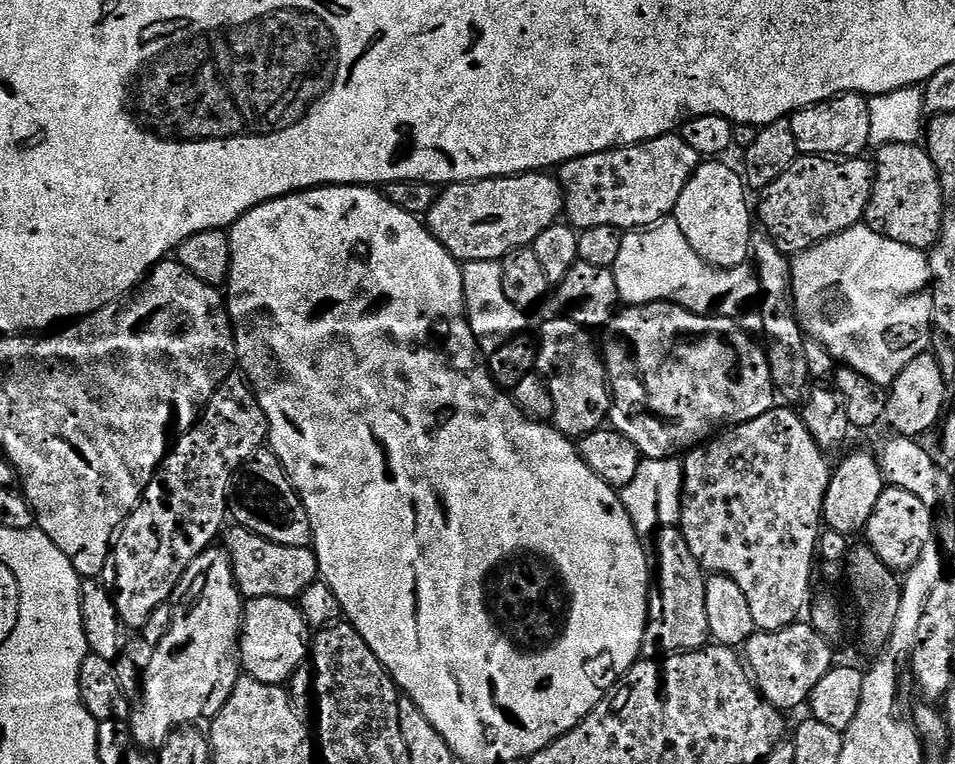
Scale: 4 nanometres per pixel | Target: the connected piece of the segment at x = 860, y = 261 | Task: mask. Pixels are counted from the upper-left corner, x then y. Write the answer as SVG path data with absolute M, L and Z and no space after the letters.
M861 222L842 234L826 238L810 250L799 252L798 255L791 257L791 262L792 297L796 303L796 316L800 319L800 325L804 327L805 333L811 339L822 342L826 346L826 350L830 350L830 354L841 365L858 370L858 374L866 374L866 378L870 378L870 382L890 386L894 382L894 378L898 378L898 374L902 374L902 370L906 370L908 363L914 362L914 358L918 358L918 354L929 351L933 325L932 297L925 291L929 287L930 277L928 275L928 256L921 249L911 248L902 242L894 242L890 238L878 234L873 228L869 228L867 223Z

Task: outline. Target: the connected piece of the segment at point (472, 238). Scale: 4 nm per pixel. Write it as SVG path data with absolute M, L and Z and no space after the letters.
M547 171L542 172L521 172L518 176L492 176L489 180L471 180L465 184L447 185L437 195L434 206L430 206L426 217L426 227L435 240L452 255L455 260L467 262L469 260L503 260L506 254L510 254L519 248L529 247L534 238L538 238L538 234L542 234L542 230L546 230L546 226L557 223L562 216L562 193L555 175L549 174Z

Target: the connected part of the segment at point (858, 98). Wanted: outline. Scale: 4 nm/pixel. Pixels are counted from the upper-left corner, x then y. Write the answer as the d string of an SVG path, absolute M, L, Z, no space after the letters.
M845 92L831 100L806 106L793 112L790 119L794 126L794 142L798 142L798 150L805 156L863 157L864 148L869 147L870 110L868 100L859 92Z

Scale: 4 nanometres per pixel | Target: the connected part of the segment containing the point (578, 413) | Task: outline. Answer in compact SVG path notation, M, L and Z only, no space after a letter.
M559 318L548 320L538 331L538 358L536 372L544 379L550 398L554 400L554 414L550 421L563 436L579 438L594 430L605 427L612 410L612 394L608 387L608 371L604 368L604 357L598 351L598 344L592 341L593 333L578 326L573 320Z

